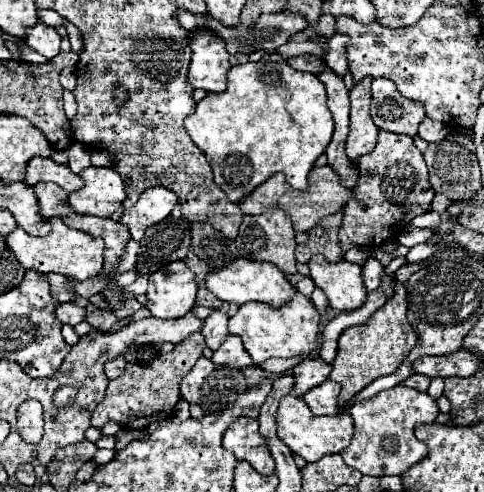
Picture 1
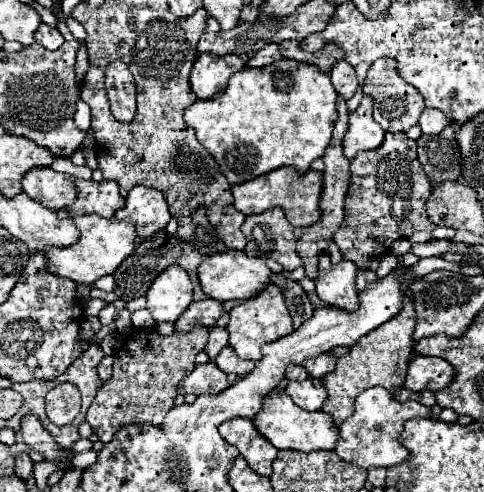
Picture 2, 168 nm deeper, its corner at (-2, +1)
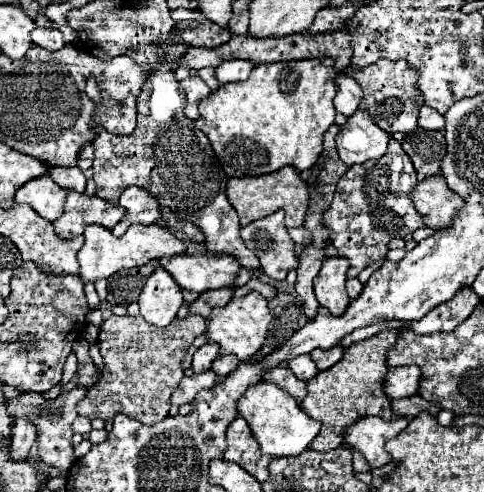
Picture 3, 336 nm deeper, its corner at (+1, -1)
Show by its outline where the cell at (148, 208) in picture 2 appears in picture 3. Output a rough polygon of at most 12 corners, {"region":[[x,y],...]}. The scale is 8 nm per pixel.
{"region":[[129,186],[119,198],[127,212],[111,230],[123,236],[131,224],[161,218],[157,198]]}

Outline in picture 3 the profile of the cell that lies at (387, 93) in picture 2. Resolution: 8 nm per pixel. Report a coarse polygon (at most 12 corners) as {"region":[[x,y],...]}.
{"region":[[405,60],[353,78],[361,110],[389,132],[417,130],[423,96]]}

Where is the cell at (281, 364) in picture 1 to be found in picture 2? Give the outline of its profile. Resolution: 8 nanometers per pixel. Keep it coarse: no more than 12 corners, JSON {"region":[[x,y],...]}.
{"region":[[230,346],[214,362],[226,374],[246,376],[254,362],[238,358]]}

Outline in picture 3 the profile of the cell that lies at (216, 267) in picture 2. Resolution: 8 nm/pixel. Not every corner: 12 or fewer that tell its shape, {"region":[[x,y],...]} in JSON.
{"region":[[229,254],[161,262],[175,282],[203,294],[233,288],[241,264]]}

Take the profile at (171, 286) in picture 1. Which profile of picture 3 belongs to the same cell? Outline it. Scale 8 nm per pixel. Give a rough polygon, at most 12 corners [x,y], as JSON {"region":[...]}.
{"region":[[157,268],[141,290],[141,316],[167,326],[183,294],[165,268]]}

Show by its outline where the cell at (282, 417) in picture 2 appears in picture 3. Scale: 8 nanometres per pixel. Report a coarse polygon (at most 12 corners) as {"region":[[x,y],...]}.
{"region":[[271,382],[239,398],[263,454],[297,456],[321,430]]}

